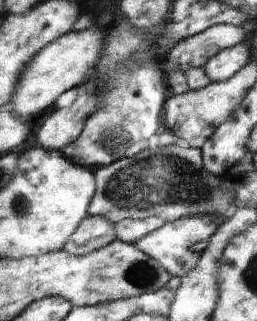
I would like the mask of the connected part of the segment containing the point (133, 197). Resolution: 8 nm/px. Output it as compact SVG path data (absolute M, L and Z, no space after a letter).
M176 143L167 147L149 146L93 172L96 192L89 204L88 215L105 216L114 224L125 218L139 222L155 215L161 217L164 223L179 216L197 214L229 218L234 209L232 192L222 188L220 178L204 168L199 148L183 148Z

